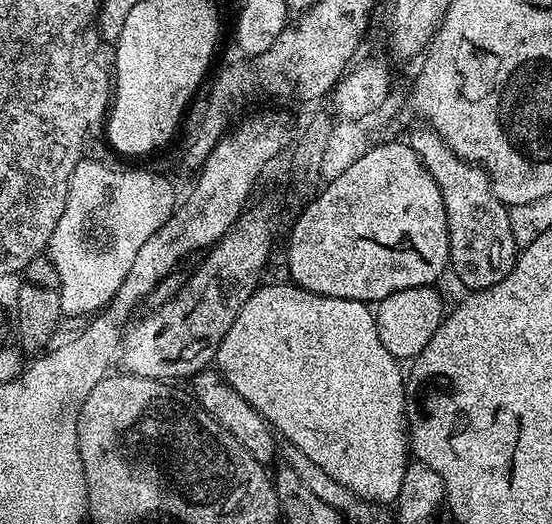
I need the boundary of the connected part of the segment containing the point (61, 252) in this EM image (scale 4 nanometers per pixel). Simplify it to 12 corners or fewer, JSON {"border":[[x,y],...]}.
{"border":[[82,160],[47,253],[95,315],[178,205],[168,178]]}

